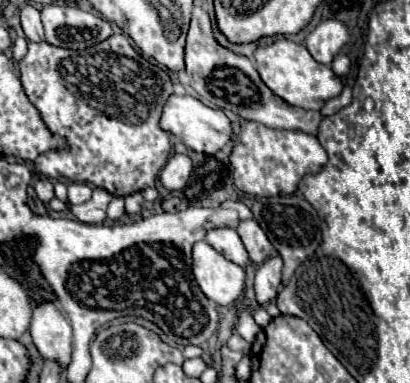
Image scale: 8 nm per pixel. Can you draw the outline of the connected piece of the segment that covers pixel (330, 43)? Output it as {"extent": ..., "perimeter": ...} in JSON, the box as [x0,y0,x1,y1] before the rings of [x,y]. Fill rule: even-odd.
{"extent":[307,19,349,65],"perimeter":[[[327,19],[307,35],[307,49],[319,63],[329,65],[349,37],[349,29],[343,21]]]}

